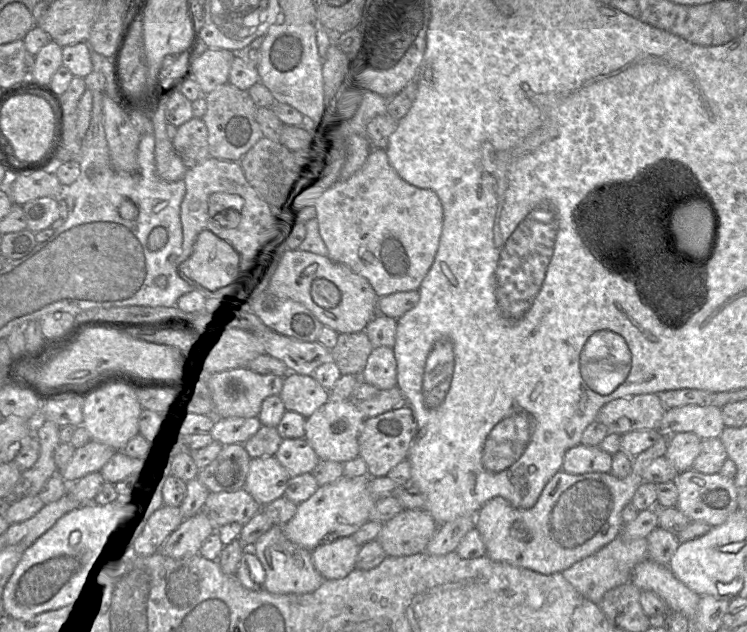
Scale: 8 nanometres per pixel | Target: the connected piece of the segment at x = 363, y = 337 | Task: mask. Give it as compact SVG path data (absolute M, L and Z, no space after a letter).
M365 331L338 335L338 341L331 350L333 361L342 375L362 374L373 346Z

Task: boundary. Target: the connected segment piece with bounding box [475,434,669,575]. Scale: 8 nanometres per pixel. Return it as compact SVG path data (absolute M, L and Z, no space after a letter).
M662 434L650 448L633 457L631 473L625 478L617 478L610 472L569 474L562 469L548 481L536 504L529 509L515 508L501 496L490 499L476 514L475 519L475 528L480 532L486 546L486 556L494 561L550 575L562 572L594 554L621 534L624 526L622 511L631 503L634 493L642 484L643 470L653 460L665 455L668 438L666 434Z

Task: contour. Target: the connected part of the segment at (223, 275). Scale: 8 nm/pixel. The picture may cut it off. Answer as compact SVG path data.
M202 230L197 236L191 255L178 266L178 275L180 276L180 271L182 271L202 287L213 290L229 283L234 277L238 265L238 254L231 245L211 231Z

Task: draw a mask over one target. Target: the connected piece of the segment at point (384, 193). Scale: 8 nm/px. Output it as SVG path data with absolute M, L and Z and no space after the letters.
M372 149L366 162L357 172L345 181L334 183L315 204L314 212L319 233L328 249L328 258L334 262L347 265L355 273L365 277L379 298L396 292L417 290L420 287L434 261L443 228L443 208L437 194L430 189L418 188L403 180L391 166L384 149Z

